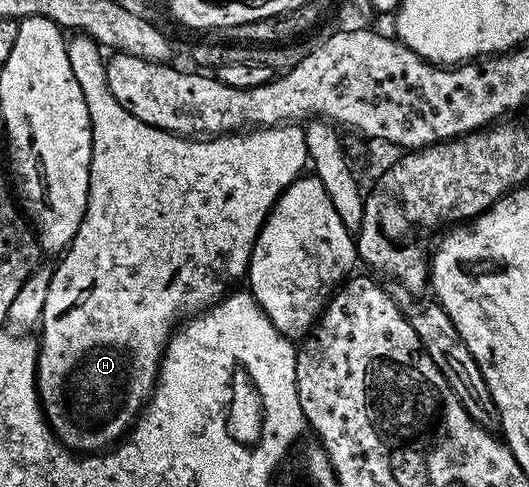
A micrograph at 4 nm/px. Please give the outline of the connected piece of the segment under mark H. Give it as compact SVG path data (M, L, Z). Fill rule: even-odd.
M75 34L72 37L67 40L69 66L73 66L73 78L77 78L77 86L81 86L81 94L85 98L85 106L91 119L91 189L87 195L87 212L83 216L81 226L70 248L62 253L60 260L63 261L57 266L54 265L51 274L49 295L45 297L45 310L41 321L43 340L41 339L39 350L37 379L39 401L43 404L43 414L47 417L51 431L55 433L55 439L76 454L99 454L120 443L138 420L140 412L146 408L148 400L155 392L155 384L159 380L159 365L163 363L163 352L171 341L173 329L188 318L207 311L212 304L219 303L228 295L232 287L230 284L234 280L242 281L246 277L255 239L263 229L271 207L278 202L279 195L293 181L299 179L309 161L305 131L293 124L263 126L258 130L243 130L238 134L215 134L210 138L188 138L174 136L172 132L141 122L136 116L129 114L129 110L119 104L117 98L113 98L107 85L106 67L95 68L95 64L102 65L105 60L100 45L86 34Z

